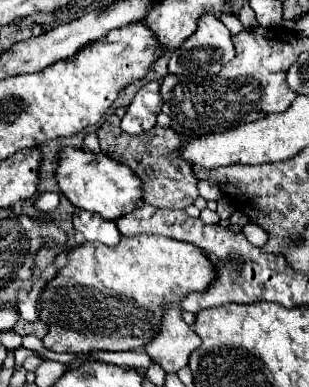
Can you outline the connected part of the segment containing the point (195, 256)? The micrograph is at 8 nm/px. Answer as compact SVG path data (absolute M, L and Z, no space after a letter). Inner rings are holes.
M140 234L140 236L122 236L120 242L116 246L106 246L102 242L84 242L80 246L74 246L66 252L68 262L66 266L58 268L56 276L50 280L50 284L46 284L46 288L42 290L36 310L38 316L42 318L44 324L48 324L48 334L42 338L44 346L52 352L94 352L94 350L142 350L150 338L154 338L154 334L158 334L158 320L162 316L162 304L164 302L180 302L186 294L190 292L202 292L210 286L212 278L214 278L214 266L210 266L210 262L206 262L206 256L202 256L202 252L196 246L190 246L186 242L178 242L178 240L170 240L166 236L158 236L158 234Z

